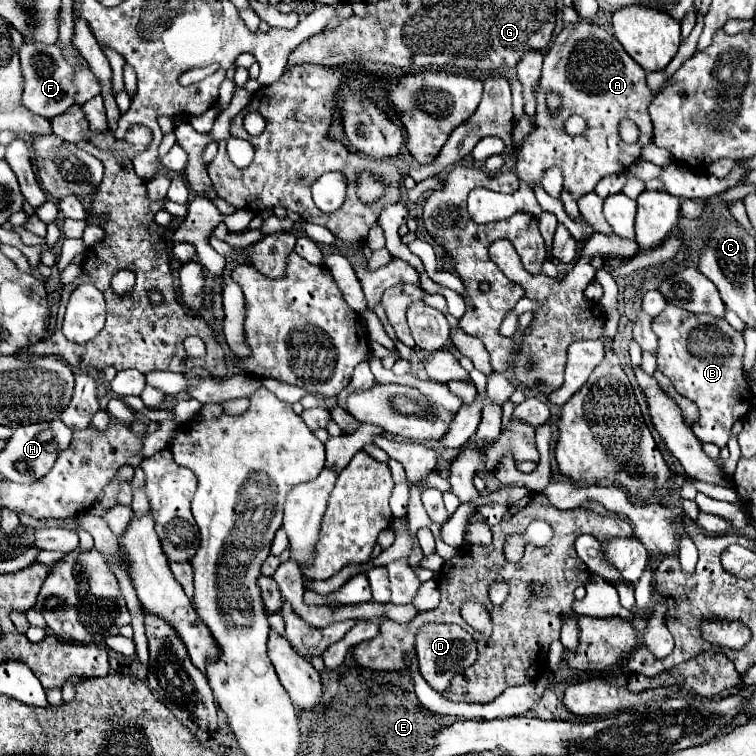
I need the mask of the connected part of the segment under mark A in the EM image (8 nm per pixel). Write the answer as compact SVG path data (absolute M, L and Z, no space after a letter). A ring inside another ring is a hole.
M590 20L566 24L544 56L538 108L534 114L538 128L534 128L534 136L526 138L520 154L516 156L518 178L534 188L542 182L546 170L560 168L564 188L574 196L574 200L582 198L586 192L592 192L604 176L626 172L640 158L640 150L652 142L652 122L648 116L652 100L654 92L646 84L646 72L630 60L628 52L612 32ZM550 92L558 94L562 100L556 116L546 108ZM572 114L580 114L588 122L582 136L568 136L564 132L564 122ZM624 118L630 118L640 128L636 144L626 144L618 134L618 124Z

